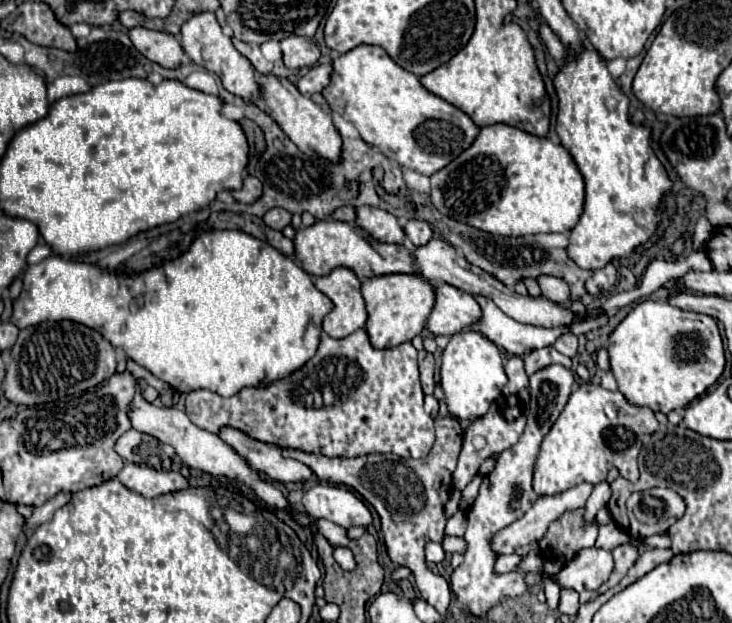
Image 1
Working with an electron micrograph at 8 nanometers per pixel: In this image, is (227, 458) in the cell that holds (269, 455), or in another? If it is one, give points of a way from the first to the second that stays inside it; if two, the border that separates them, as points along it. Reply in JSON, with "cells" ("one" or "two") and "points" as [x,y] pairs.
{"cells":"two","points":[[218,434],[250,468],[259,473]]}

